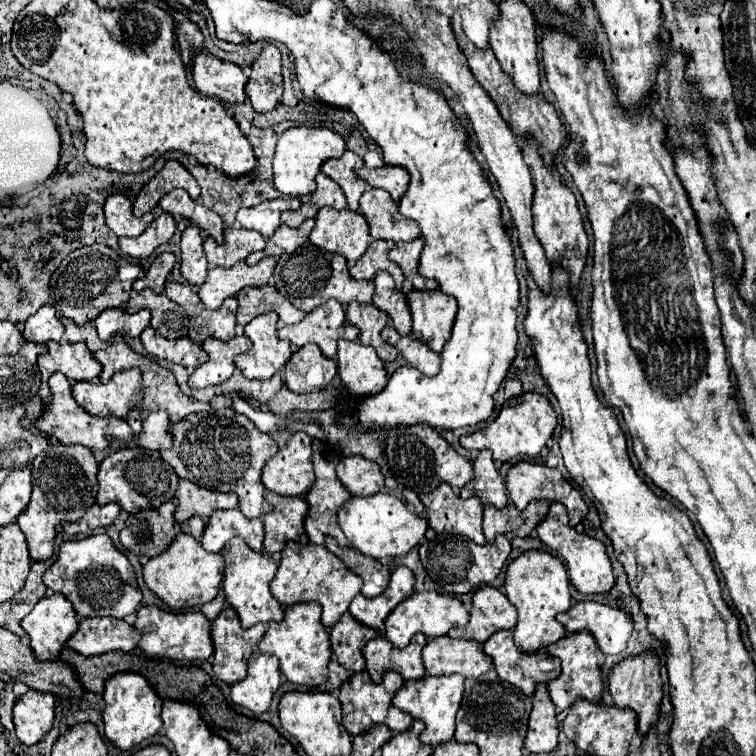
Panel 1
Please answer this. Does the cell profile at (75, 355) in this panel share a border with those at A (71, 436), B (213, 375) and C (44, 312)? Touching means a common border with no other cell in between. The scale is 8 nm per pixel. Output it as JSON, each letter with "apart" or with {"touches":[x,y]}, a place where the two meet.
{"A":{"touches":[52,374]},"B":"apart","C":{"touches":[54,341]}}

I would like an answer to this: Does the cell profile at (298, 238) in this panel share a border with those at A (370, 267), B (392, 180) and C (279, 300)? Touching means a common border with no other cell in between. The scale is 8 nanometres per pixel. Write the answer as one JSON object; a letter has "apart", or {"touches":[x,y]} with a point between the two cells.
{"A":"apart","B":"apart","C":"apart"}

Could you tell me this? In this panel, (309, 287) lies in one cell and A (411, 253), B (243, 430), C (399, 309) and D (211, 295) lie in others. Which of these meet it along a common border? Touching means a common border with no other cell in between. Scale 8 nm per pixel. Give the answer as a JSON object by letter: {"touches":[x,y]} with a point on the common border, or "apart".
{"A":"apart","B":"apart","C":{"touches":[374,291]},"D":{"touches":[274,270]}}

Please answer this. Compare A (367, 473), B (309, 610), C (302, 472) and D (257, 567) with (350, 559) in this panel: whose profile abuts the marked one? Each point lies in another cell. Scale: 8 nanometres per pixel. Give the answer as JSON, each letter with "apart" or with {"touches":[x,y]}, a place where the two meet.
{"A":"apart","B":"apart","C":"apart","D":"apart"}

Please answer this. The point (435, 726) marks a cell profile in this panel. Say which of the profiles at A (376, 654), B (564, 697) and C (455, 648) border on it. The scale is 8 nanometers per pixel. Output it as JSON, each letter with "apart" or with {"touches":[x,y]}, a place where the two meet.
{"A":{"touches":[416,678]},"B":"apart","C":{"touches":[446,675]}}

